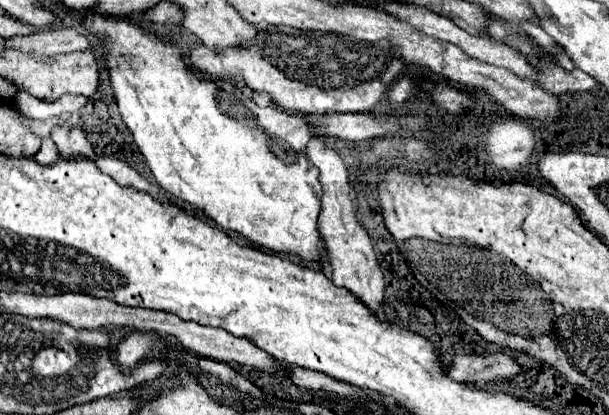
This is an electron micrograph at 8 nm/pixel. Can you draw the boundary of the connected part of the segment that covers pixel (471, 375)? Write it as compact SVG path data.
M490 353L486 357L456 355L448 361L448 375L472 385L486 385L494 379L512 379L522 371L522 365L508 353Z

